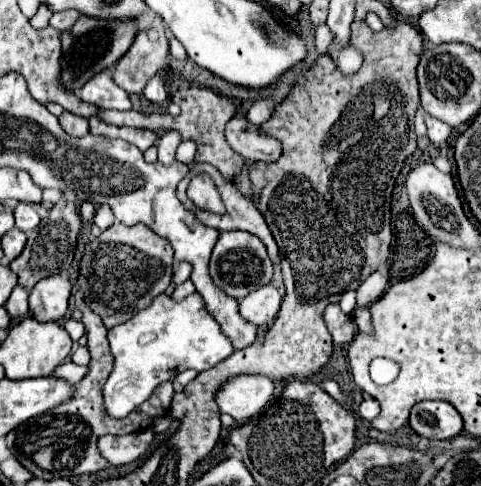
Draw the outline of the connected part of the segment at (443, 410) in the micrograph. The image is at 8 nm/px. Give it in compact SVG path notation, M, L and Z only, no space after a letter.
M443 400L415 404L409 416L409 426L415 434L429 440L449 440L463 432L461 414Z

